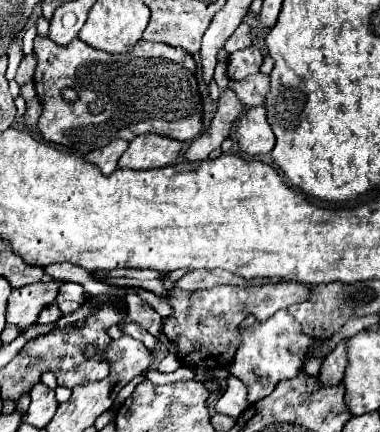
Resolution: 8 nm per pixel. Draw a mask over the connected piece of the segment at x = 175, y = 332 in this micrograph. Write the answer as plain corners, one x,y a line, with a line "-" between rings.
275,283
275,285
257,285
257,287
235,287
235,285
219,285
209,291
185,291
179,287
173,287
169,293
169,305
173,307
173,313
163,319
163,333
165,337
177,347
177,357
183,365
189,365
191,357
191,367
203,367
203,369
219,369
227,367
239,347
239,323
247,317
253,315
257,321
269,319
275,311
287,309
293,303
301,303
309,297
309,289
297,283

